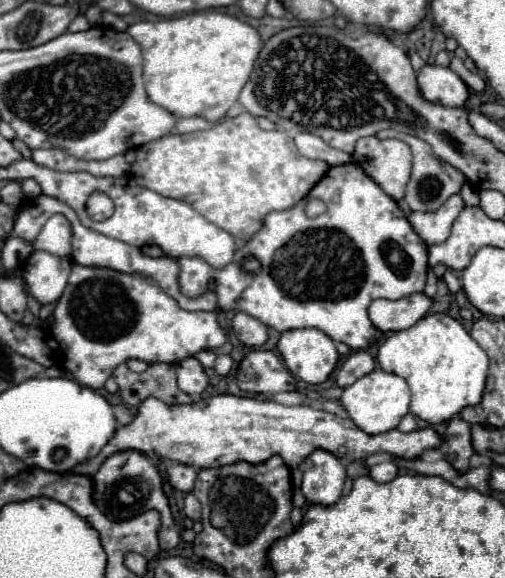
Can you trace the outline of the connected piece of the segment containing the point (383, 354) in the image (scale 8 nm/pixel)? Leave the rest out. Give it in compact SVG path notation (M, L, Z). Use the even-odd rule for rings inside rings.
M434 313L422 317L410 329L396 331L386 337L378 349L378 365L386 373L406 379L412 393L410 413L430 425L438 425L456 417L464 407L478 405L482 401L488 355L468 335L460 321L444 313Z

